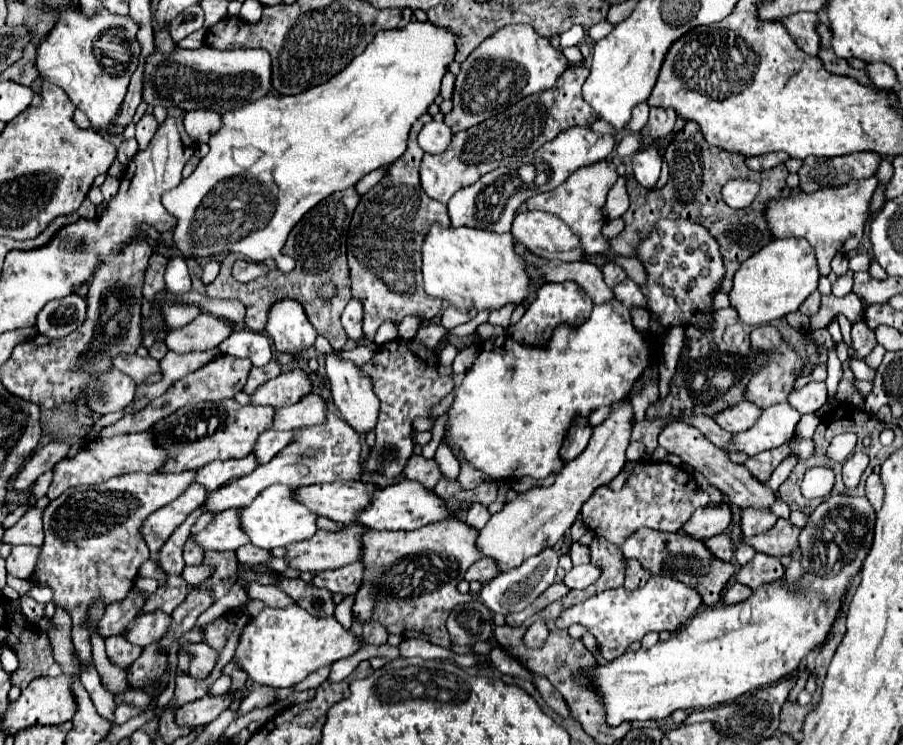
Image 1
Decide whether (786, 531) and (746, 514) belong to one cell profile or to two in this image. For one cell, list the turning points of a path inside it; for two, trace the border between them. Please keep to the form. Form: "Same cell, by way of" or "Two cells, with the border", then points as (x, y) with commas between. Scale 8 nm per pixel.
Two cells, with the border (744, 536), (752, 537), (754, 534), (765, 533), (766, 530), (771, 529), (771, 527), (775, 525), (775, 523), (778, 521), (778, 518)

